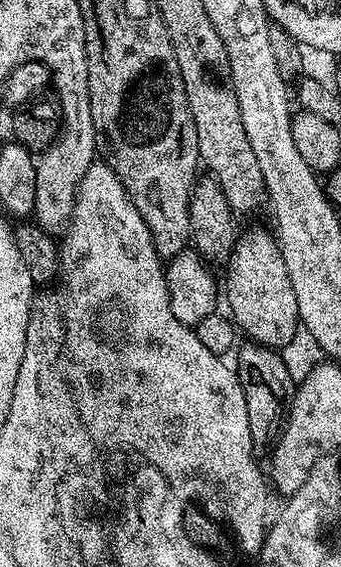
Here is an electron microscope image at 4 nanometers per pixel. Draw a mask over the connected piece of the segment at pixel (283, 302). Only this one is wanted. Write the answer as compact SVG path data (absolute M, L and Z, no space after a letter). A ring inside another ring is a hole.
M269 228L250 229L239 236L234 243L233 254L229 258L230 274L224 277L224 301L230 304L228 310L235 326L244 334L247 333L251 342L266 345L269 349L283 350L285 345L292 342L300 328L298 308L296 307L296 291L292 289L292 279L288 277L288 267L284 265L282 248L277 236Z

